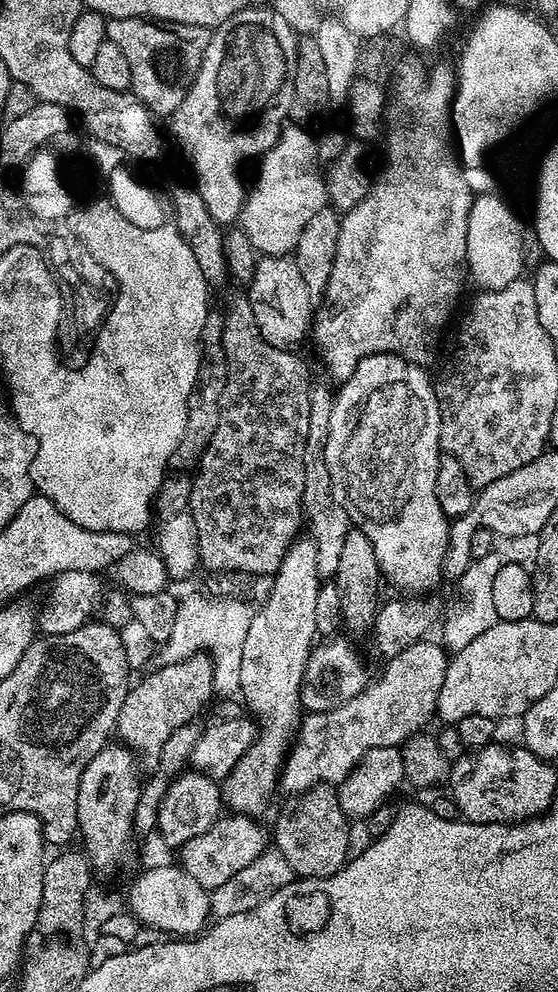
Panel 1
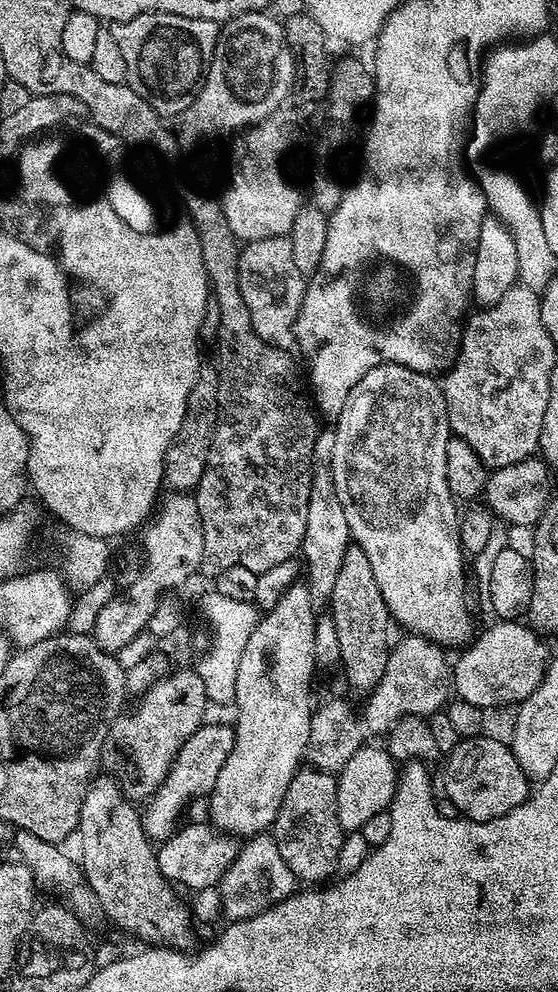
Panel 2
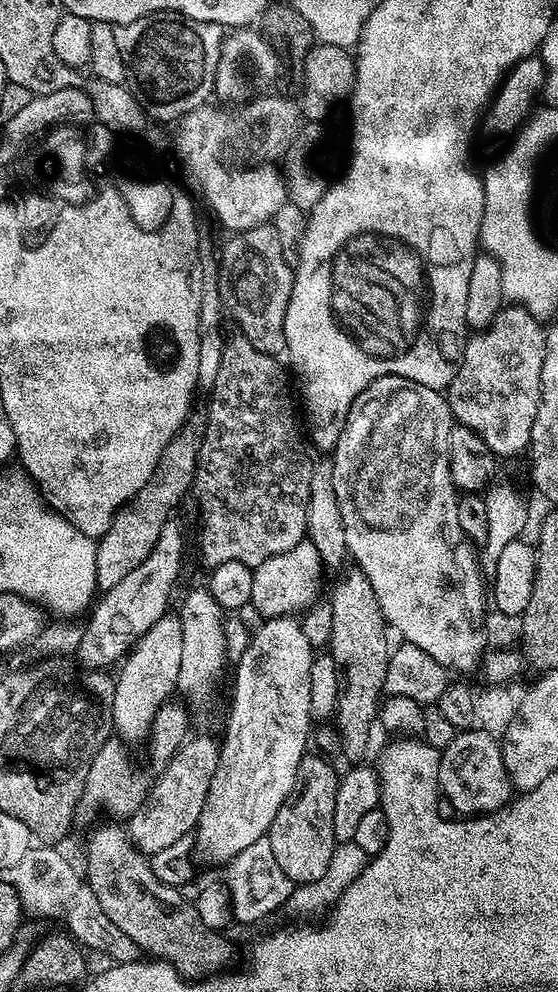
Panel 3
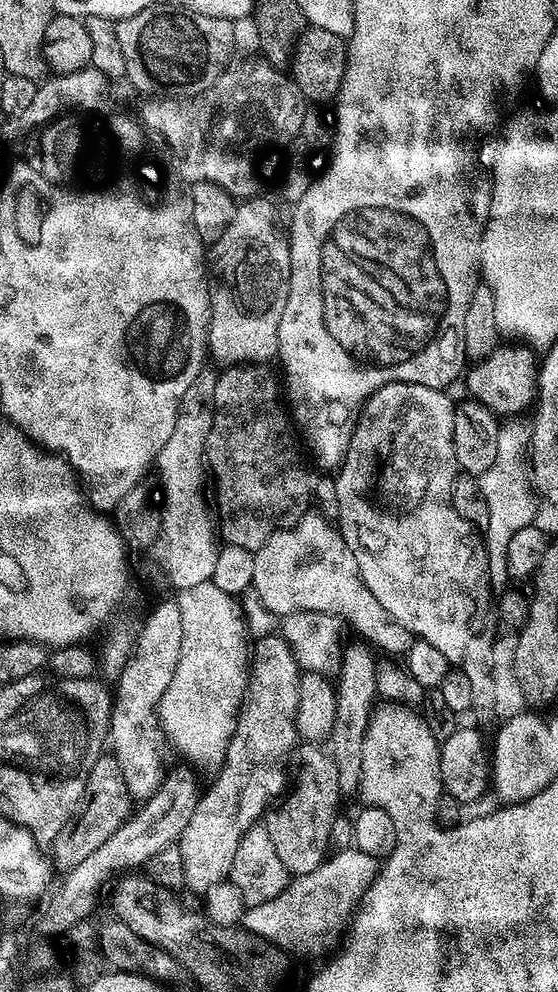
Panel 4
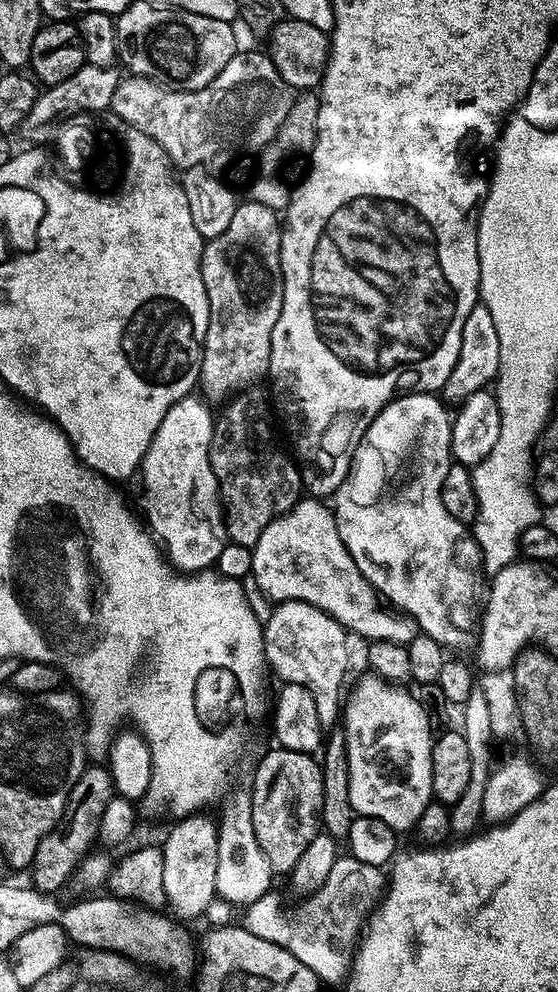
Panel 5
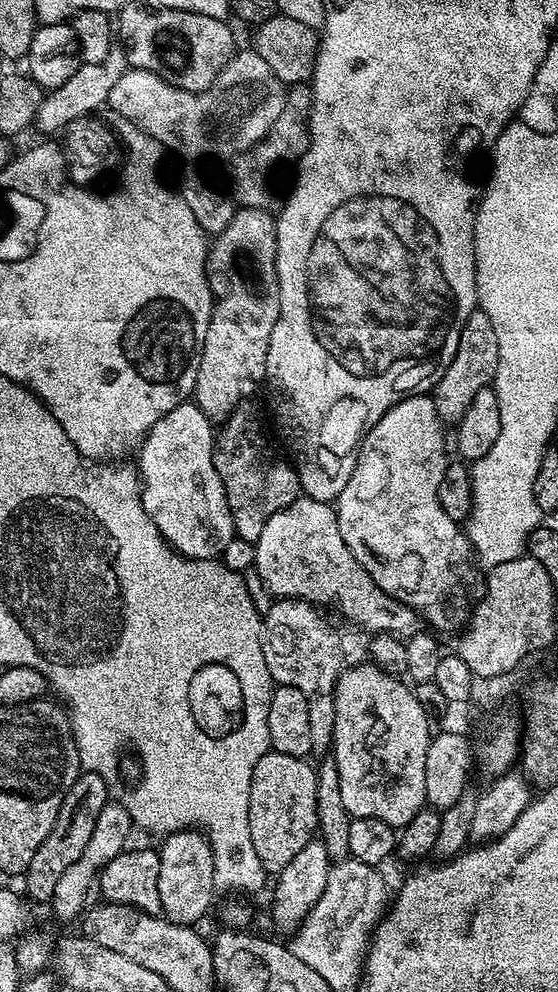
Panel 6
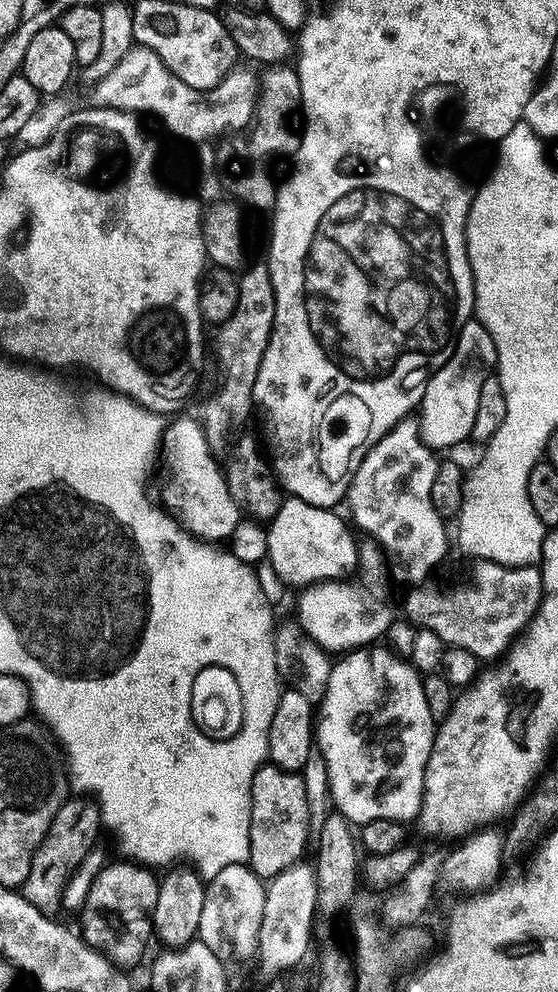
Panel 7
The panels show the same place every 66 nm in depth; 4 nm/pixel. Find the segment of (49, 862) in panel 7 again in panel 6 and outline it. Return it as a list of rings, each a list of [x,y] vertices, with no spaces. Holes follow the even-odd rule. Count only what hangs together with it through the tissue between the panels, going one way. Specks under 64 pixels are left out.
[[[81,771],[80,777],[70,786],[46,842],[38,846],[38,854],[34,854],[34,859],[31,860],[28,867],[26,879],[28,879],[29,893],[27,892],[27,895],[29,897],[32,895],[36,900],[51,901],[62,874],[73,866],[74,862],[78,862],[78,858],[82,857],[86,842],[89,841],[90,834],[94,832],[98,814],[101,813],[104,804],[110,800],[108,783],[105,777],[99,776],[96,772]]]

